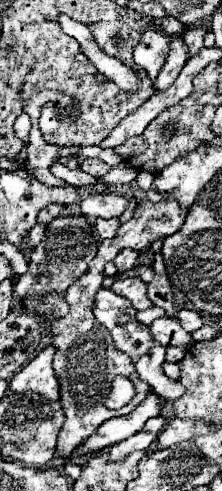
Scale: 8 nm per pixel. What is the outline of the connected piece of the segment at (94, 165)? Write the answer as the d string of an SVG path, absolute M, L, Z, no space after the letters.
M86 158L86 160L80 162L80 170L82 170L82 172L88 172L88 174L92 174L92 176L104 176L104 174L110 170L110 166L104 164L104 162L98 160L98 158Z

